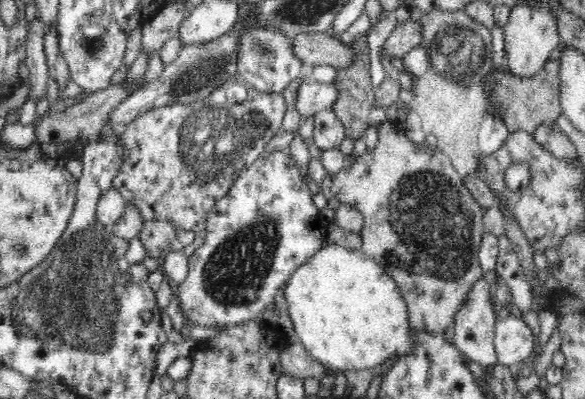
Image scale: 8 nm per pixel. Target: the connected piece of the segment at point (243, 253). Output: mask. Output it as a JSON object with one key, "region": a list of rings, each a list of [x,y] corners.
{"region":[[[273,151],[256,159],[247,170],[238,176],[238,179],[231,185],[228,194],[223,196],[221,200],[218,200],[215,206],[211,208],[211,212],[207,214],[204,243],[188,258],[189,274],[185,282],[179,284],[179,306],[186,318],[186,322],[193,326],[238,327],[239,324],[258,319],[265,312],[266,308],[274,302],[277,291],[285,286],[288,278],[295,272],[295,268],[299,268],[309,256],[312,256],[317,249],[321,248],[323,241],[326,240],[330,223],[316,207],[312,199],[312,193],[309,191],[309,187],[307,187],[307,183],[303,179],[301,168],[297,165],[290,152]]]}

